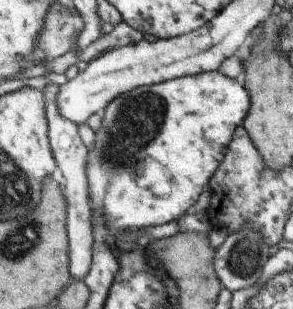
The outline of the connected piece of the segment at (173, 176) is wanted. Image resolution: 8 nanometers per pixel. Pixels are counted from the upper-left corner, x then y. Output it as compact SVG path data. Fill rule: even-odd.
M221 71L141 86L112 101L103 113L86 165L94 215L106 221L113 235L125 229L165 225L183 217L199 201L220 168L236 129L244 125L249 109L251 97L241 78L231 79Z

